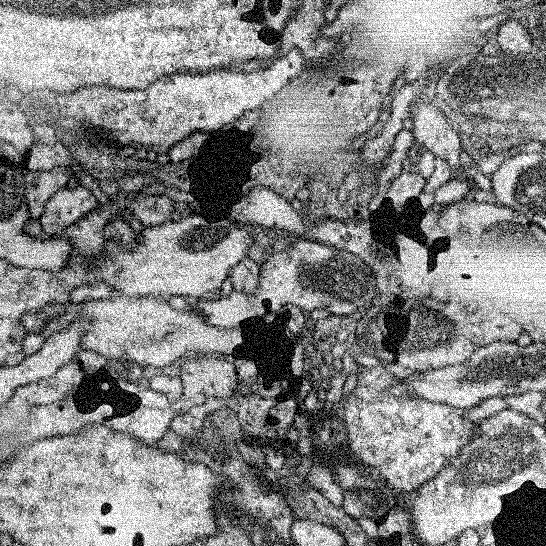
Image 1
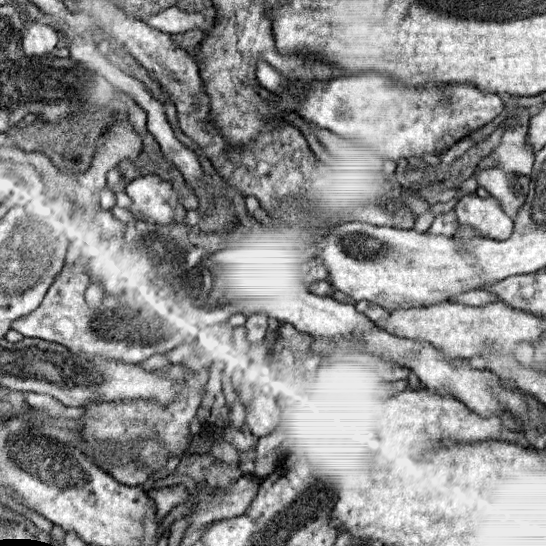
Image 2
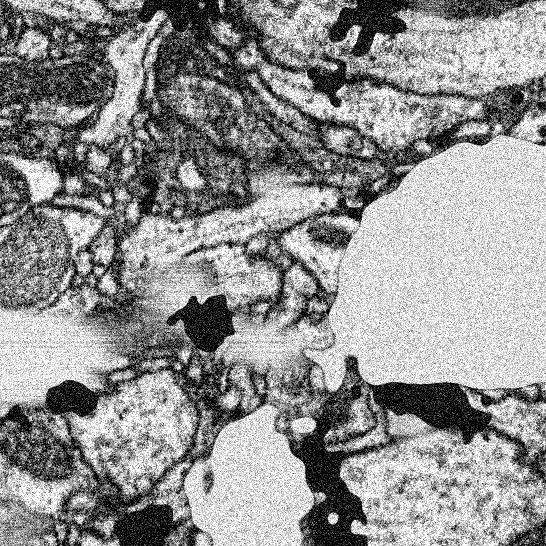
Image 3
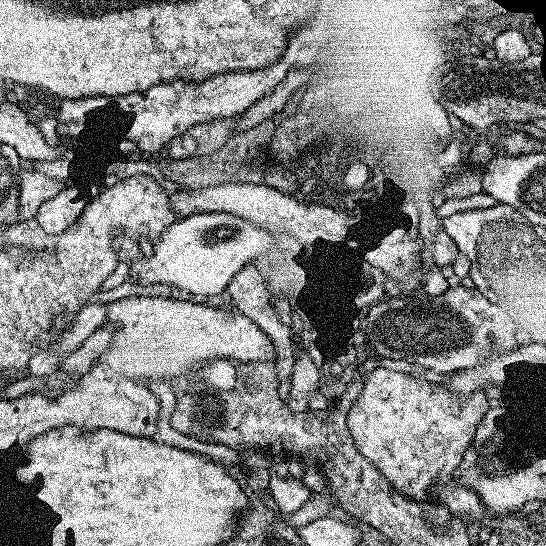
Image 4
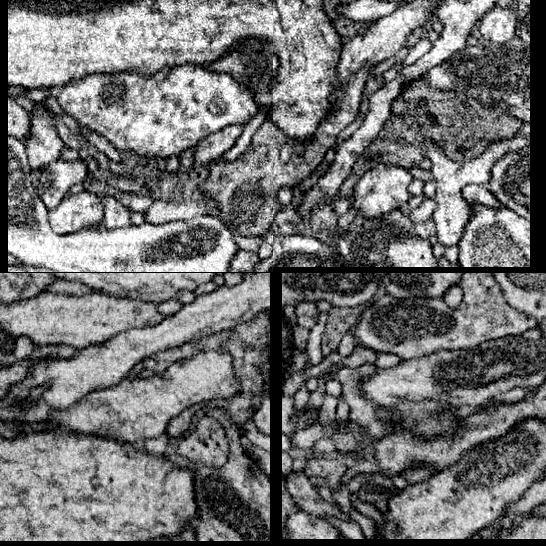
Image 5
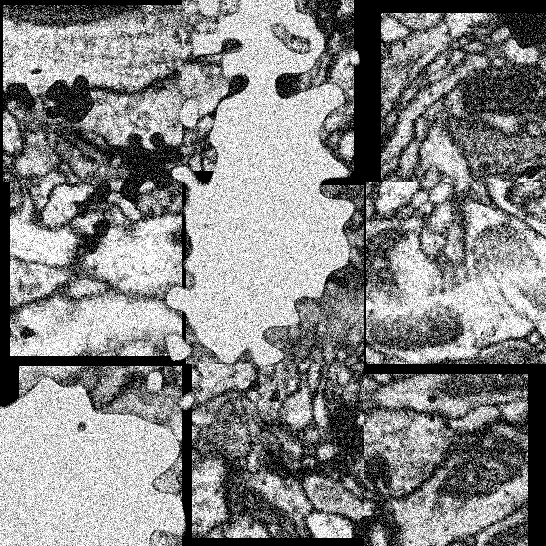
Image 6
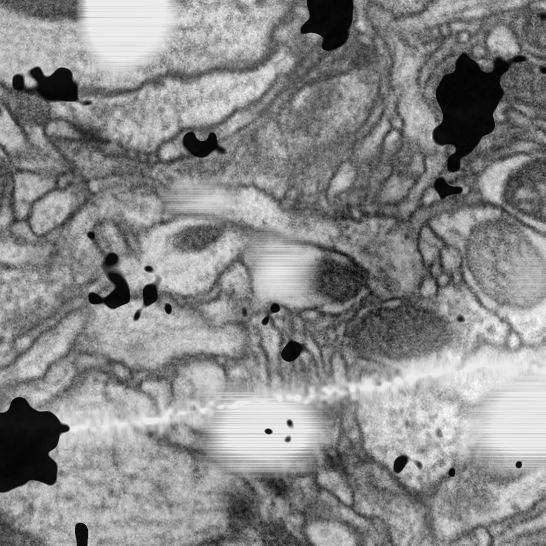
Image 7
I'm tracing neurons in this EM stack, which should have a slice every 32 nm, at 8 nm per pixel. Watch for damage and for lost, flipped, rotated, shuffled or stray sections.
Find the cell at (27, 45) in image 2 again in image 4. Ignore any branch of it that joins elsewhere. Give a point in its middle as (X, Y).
(511, 47)

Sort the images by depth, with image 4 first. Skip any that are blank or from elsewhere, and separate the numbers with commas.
4, 3, 7, 1, 6, 2, 5

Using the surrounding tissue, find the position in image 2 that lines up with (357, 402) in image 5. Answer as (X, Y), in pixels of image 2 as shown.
(189, 404)

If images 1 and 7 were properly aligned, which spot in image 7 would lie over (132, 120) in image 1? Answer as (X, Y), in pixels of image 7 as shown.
(121, 121)

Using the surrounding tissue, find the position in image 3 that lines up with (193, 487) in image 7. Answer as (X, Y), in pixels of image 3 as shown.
(363, 488)

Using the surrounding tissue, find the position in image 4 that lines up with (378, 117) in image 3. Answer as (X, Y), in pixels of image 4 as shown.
(167, 117)

